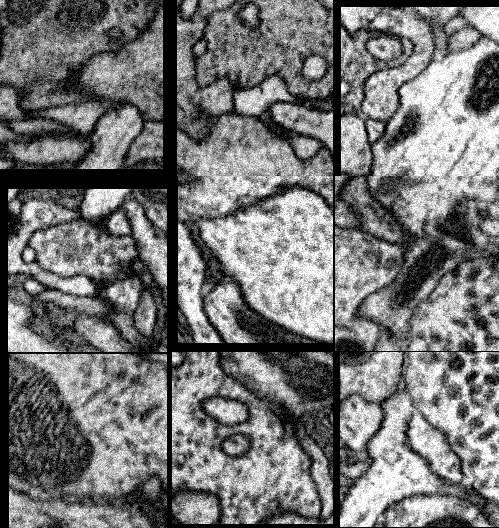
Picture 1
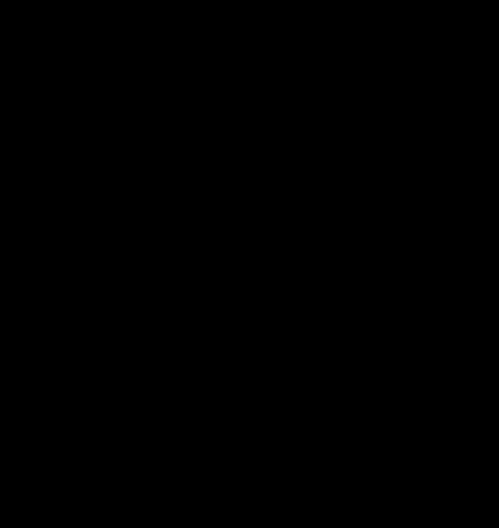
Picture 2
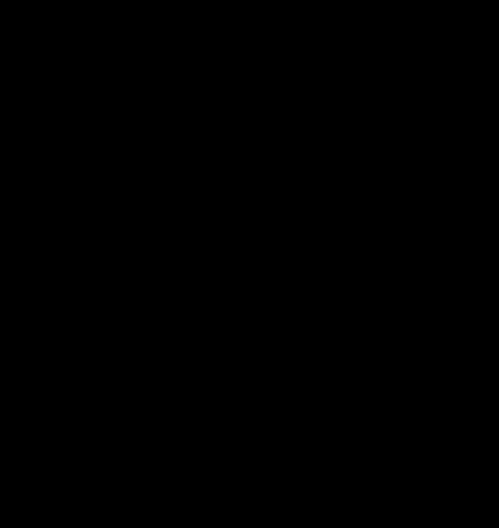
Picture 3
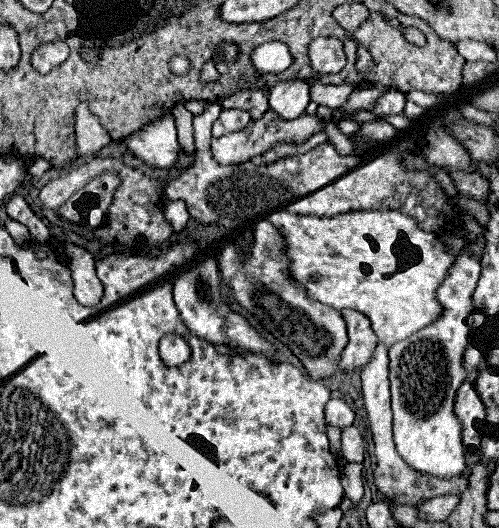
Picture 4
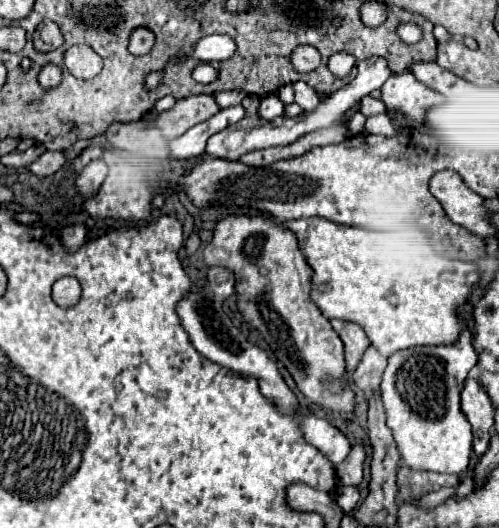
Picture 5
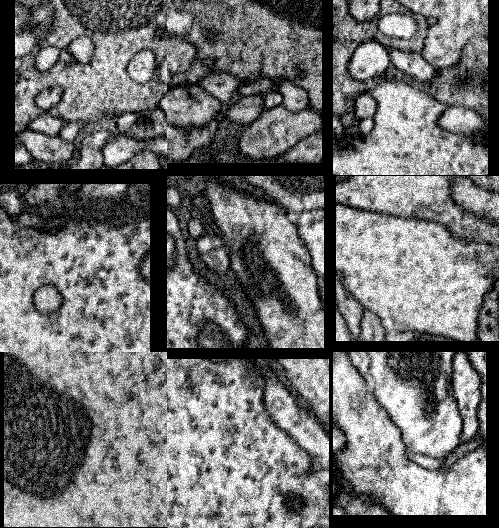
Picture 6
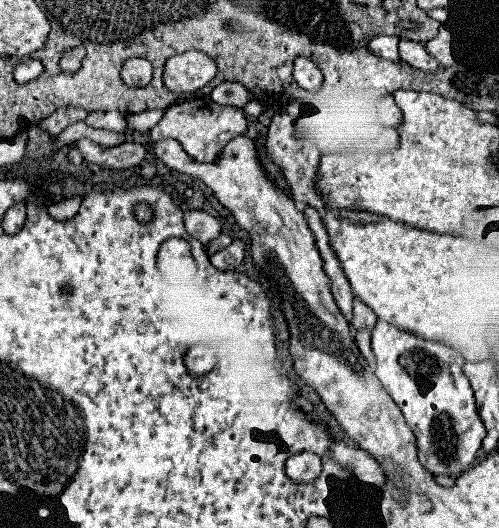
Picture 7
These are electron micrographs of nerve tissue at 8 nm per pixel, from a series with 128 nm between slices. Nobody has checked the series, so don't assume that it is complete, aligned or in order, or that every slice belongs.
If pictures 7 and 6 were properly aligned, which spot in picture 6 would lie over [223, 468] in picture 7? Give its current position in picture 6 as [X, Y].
[219, 475]

